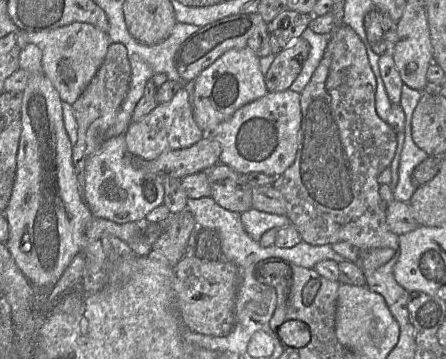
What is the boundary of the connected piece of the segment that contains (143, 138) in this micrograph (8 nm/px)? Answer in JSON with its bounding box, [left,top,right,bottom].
[125,88,204,160]

